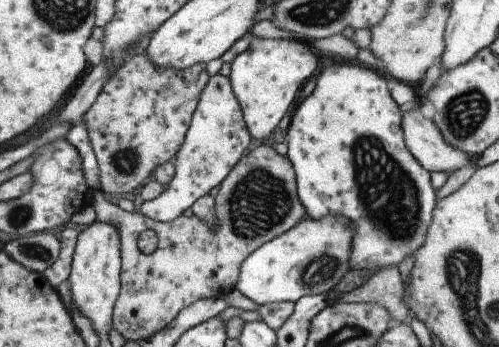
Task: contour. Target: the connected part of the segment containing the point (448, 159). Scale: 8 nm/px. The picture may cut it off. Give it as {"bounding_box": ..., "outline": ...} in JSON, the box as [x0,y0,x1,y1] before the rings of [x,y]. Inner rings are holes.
{"bounding_box":[400,109,476,176],"outline":[[[411,109],[403,112],[400,126],[405,147],[425,171],[441,172],[449,176],[465,165],[476,165],[476,158],[469,157],[458,147],[453,149],[443,139],[435,122],[427,121],[419,111]]]}

